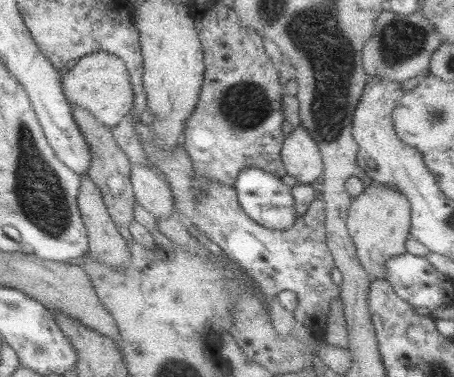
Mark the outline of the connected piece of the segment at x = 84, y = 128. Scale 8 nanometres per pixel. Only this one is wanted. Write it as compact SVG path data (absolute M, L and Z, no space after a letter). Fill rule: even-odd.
M71 105L72 107L72 116L74 116L74 122L78 125L78 129L81 131L88 148L90 148L90 154L92 154L92 159L90 159L89 166L87 169L87 176L94 181L98 186L98 189L101 191L104 203L108 209L108 214L114 223L122 225L129 229L131 223L134 220L134 204L136 203L135 193L133 187L130 183L130 168L131 162L127 157L126 153L117 145L116 141L113 139L113 128L105 127L96 121L95 116L86 111L86 109L80 109L80 107Z

